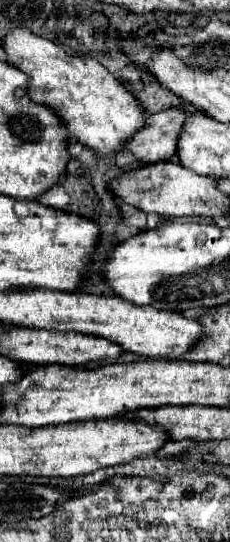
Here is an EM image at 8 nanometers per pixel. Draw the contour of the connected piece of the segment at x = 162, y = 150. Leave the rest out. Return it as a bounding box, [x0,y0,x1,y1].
[125,109,183,163]

